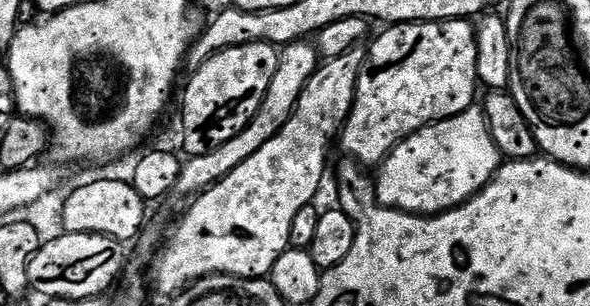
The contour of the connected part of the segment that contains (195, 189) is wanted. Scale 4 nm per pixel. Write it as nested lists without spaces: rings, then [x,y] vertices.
[[[310,40],[294,41],[291,45],[282,46],[277,71],[273,75],[273,83],[269,83],[269,91],[265,99],[261,99],[261,107],[257,107],[253,119],[249,119],[245,128],[237,131],[237,135],[229,139],[229,143],[221,143],[221,147],[205,155],[188,156],[187,161],[184,160],[179,166],[179,177],[175,181],[174,192],[198,195],[204,189],[209,189],[218,183],[225,175],[229,175],[229,171],[241,167],[241,163],[245,163],[245,159],[249,159],[253,151],[261,151],[261,147],[265,147],[265,143],[269,143],[269,139],[273,139],[273,135],[277,135],[277,131],[285,127],[285,123],[291,118],[291,112],[295,110],[295,105],[303,93],[303,88],[307,86],[307,80],[311,78],[320,64],[319,50]]]

